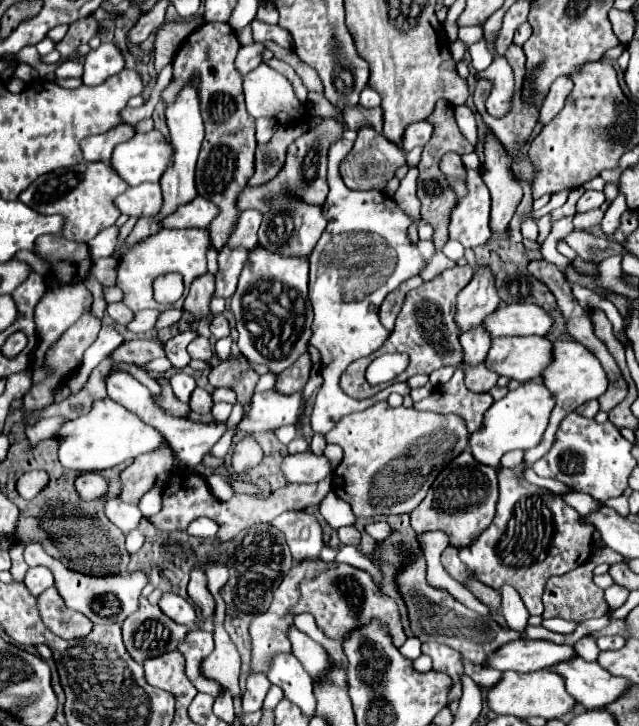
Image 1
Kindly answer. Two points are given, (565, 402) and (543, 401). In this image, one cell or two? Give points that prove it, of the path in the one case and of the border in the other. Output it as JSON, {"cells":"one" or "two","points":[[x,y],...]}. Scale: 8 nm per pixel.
{"cells":"two","points":[[541,441],[546,428],[549,426],[551,413],[553,413],[554,406],[556,405],[555,396],[543,383]]}

